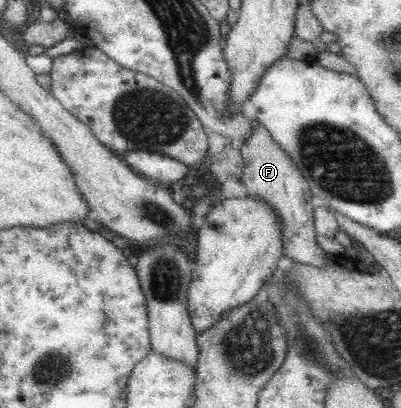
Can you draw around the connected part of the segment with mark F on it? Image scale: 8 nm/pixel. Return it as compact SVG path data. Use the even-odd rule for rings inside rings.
M259 123L245 135L245 141L240 144L238 152L244 161L241 177L238 179L246 189L246 195L261 199L267 203L275 216L281 221L282 253L292 261L299 261L313 267L325 267L325 255L328 255L315 242L312 193L307 180L301 175L296 165L287 157L287 153L273 141L265 127Z

